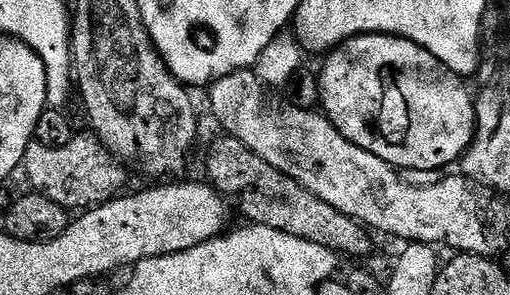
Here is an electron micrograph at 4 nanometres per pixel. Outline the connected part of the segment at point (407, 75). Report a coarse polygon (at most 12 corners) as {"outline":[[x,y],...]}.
{"outline":[[413,40],[323,57],[319,107],[354,146],[440,172],[476,133],[461,77]]}

